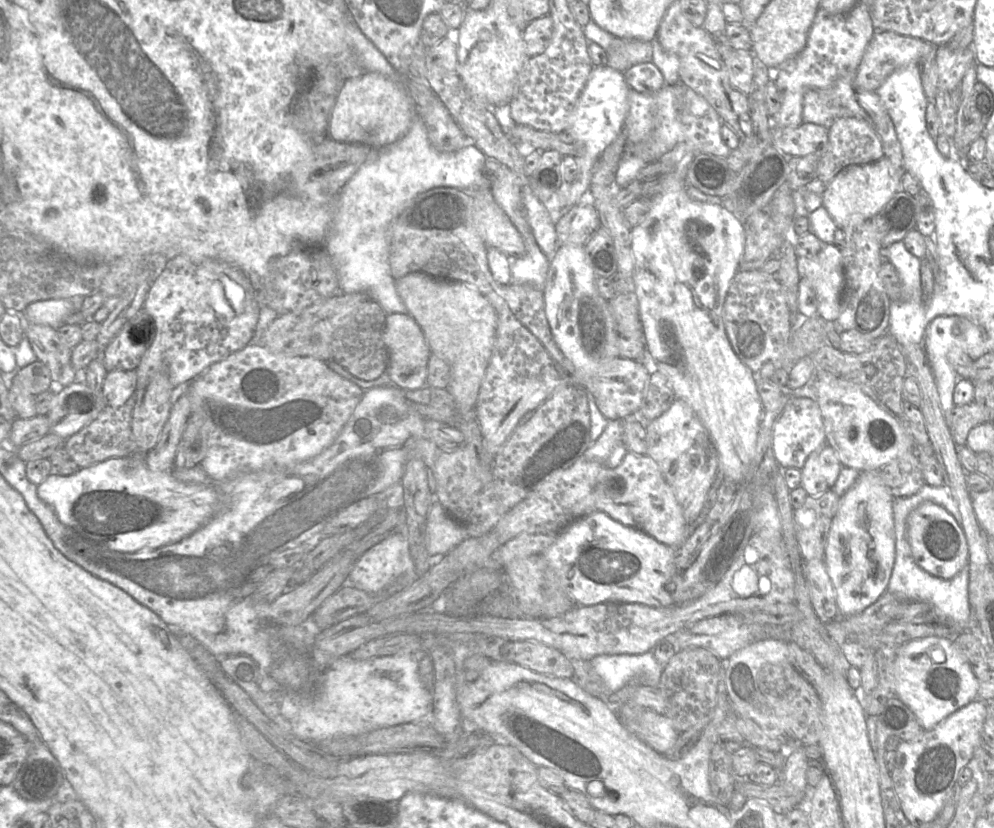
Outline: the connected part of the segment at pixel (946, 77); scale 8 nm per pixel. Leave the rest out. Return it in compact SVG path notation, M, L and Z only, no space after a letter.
M940 46L935 48L935 60L938 71L938 91L951 92L974 62L975 53L972 46L958 51Z

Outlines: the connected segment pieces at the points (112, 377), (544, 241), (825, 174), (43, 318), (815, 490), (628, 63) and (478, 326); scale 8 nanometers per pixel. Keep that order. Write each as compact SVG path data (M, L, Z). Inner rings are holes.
M136 369L107 372L101 389L106 408L119 408L124 405L134 397L136 386Z
M528 184L522 187L526 218L537 244L551 261L559 247L554 222L543 203L535 196Z
M854 117L835 119L828 130L828 144L824 154L819 158L817 167L817 178L826 186L845 168L874 163L885 156L880 137L865 120Z
M53 298L33 302L22 312L30 323L48 325L57 329L75 312L75 307L71 299Z
M825 443L806 459L801 468L800 486L810 496L829 491L835 484L842 467L833 448Z
M614 37L607 53L607 65L624 74L634 65L652 62L653 42Z
M409 273L395 280L396 290L408 314L418 323L431 353L444 360L450 368L450 381L446 387L452 395L462 417L475 416L476 400L489 366L497 331L497 314L489 300L474 287L460 281L437 279L426 273Z

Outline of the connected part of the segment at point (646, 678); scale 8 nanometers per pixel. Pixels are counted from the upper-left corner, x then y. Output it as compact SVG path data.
M653 651L642 654L599 655L590 660L594 672L613 694L629 682L657 687L663 672Z

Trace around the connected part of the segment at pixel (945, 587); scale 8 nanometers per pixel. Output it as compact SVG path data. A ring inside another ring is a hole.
M924 484L920 490L908 497L894 497L892 509L895 533L895 561L888 582L887 592L903 601L922 601L931 606L932 612L940 620L955 630L962 630L970 623L970 605L968 600L969 566L962 568L950 579L931 575L920 568L914 561L907 538L907 518L923 502L930 501L945 508L962 527L962 517L952 492L945 484L933 487Z

